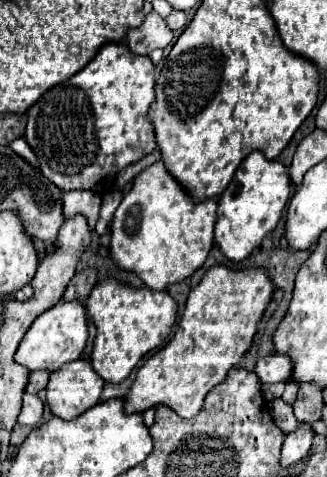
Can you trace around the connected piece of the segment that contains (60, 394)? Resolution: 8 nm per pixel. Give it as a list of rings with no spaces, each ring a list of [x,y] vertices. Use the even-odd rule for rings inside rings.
[[[74,361],[50,375],[46,387],[46,401],[50,413],[64,421],[76,419],[100,399],[104,381],[88,361]]]

